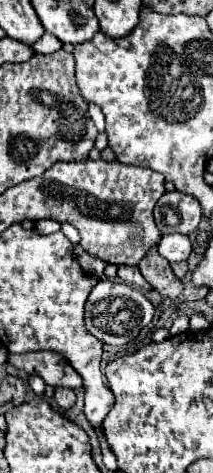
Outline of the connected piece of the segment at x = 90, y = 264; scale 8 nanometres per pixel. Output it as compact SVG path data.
M80 245L74 247L74 257L78 259L78 263L82 265L82 269L84 269L88 275L92 275L92 277L96 277L96 279L102 277L102 271L104 271L104 267L106 267L106 263L102 263L102 259L92 257L92 255L86 253Z

